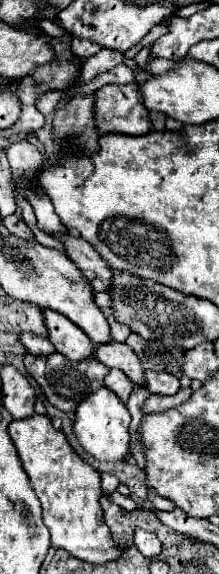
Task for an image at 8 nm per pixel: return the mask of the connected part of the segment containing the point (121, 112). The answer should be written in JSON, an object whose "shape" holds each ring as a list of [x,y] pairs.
{"shape":[[[137,83],[127,85],[105,85],[95,91],[95,115],[97,115],[97,127],[101,133],[125,133],[125,135],[147,135],[151,131],[151,119],[149,109],[143,103],[143,95],[139,95]]]}

